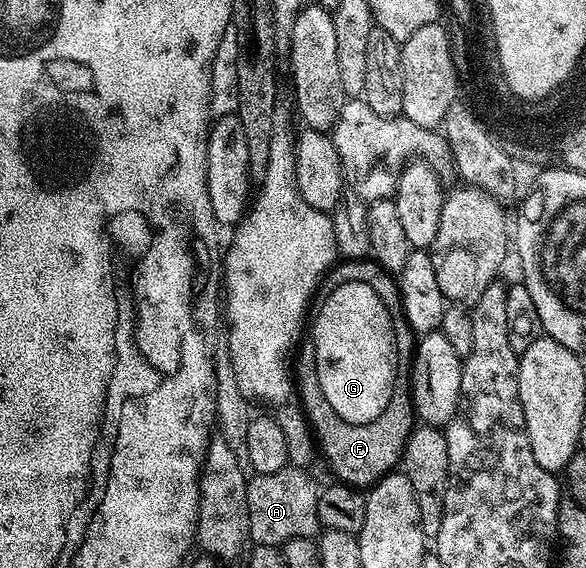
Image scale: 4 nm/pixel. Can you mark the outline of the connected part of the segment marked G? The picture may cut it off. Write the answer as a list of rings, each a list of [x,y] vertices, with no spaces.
[[[361,280],[346,282],[334,290],[334,294],[323,297],[319,301],[320,309],[316,312],[316,321],[312,324],[310,338],[314,342],[314,358],[318,370],[318,386],[322,386],[322,394],[326,394],[326,402],[330,402],[334,414],[348,424],[369,424],[386,410],[392,397],[392,389],[396,387],[396,339],[392,329],[392,319],[382,306],[382,298],[370,290]]]

